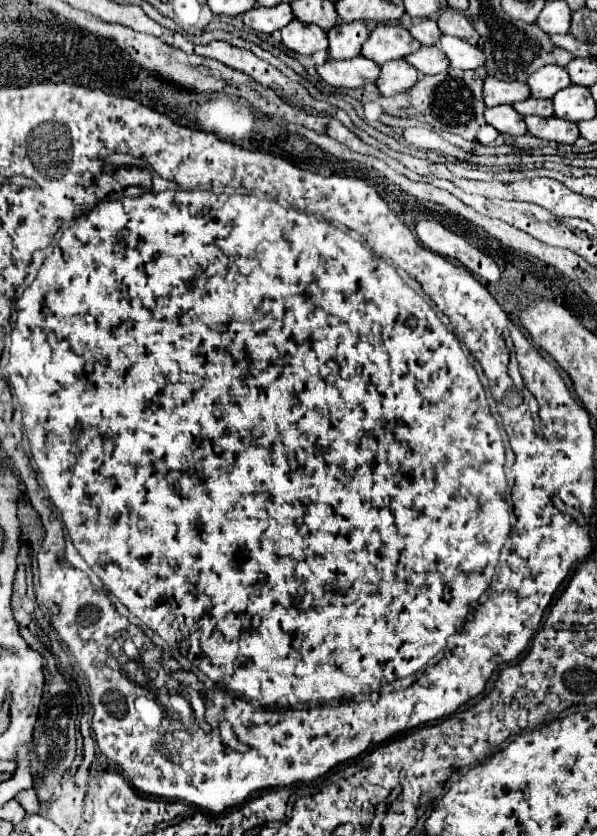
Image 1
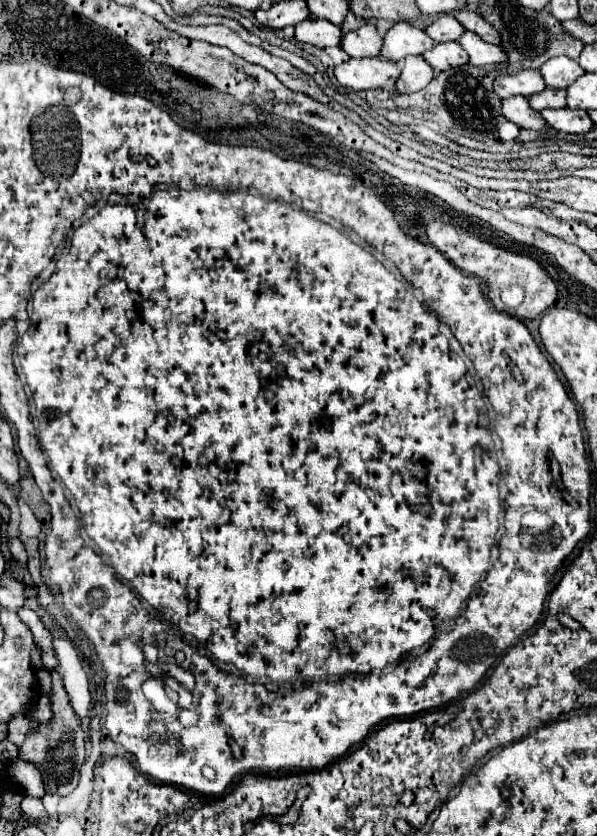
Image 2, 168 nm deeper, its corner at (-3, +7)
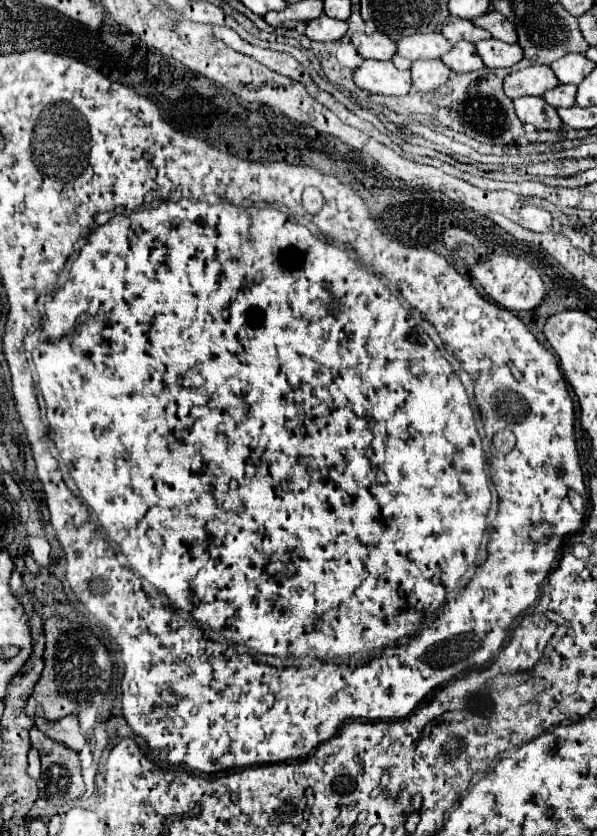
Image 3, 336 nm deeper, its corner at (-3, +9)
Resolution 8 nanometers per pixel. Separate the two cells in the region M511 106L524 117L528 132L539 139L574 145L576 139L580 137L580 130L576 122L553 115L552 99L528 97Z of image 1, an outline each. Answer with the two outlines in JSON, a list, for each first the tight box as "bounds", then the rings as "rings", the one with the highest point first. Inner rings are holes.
[{"bounds":[512,97,554,117],"rings":[[[528,97],[526,100],[521,100],[512,104],[513,110],[516,110],[522,117],[529,115],[549,117],[554,114],[552,99],[539,99]]]},{"bounds":[524,115,580,145],"rings":[[[529,115],[524,117],[524,120],[528,132],[539,139],[564,145],[574,145],[576,139],[580,137],[577,123],[571,120],[557,118],[554,115],[549,117]]]}]

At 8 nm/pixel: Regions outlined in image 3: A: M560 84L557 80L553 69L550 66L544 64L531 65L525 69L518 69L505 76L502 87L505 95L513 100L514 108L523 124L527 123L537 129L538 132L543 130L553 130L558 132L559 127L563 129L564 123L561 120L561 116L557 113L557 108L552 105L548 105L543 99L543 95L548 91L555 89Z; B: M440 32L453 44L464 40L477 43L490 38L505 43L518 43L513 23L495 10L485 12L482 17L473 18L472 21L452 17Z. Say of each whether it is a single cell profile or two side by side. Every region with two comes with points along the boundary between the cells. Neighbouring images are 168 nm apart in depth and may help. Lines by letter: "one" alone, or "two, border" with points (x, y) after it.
A: two, border (542, 96), (524, 95), (517, 96), (513, 100)
B: two, border (471, 22), (484, 28), (492, 37)

